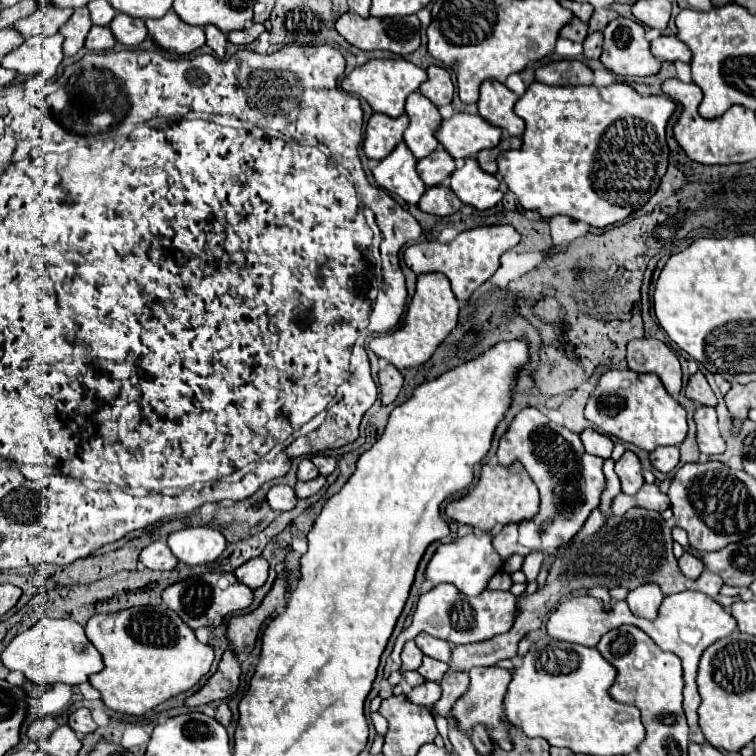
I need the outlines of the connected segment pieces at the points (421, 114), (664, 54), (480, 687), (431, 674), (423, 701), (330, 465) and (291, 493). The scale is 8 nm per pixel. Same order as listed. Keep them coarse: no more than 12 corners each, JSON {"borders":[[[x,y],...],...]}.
{"borders":[[[423,94],[405,102],[409,128],[403,134],[415,158],[439,144],[439,110]],[[659,36],[651,52],[665,62],[691,62],[677,36]],[[471,668],[469,690],[449,714],[471,736],[483,724],[491,742],[511,750],[503,696],[511,672]],[[423,658],[419,674],[425,680],[441,680],[447,664]],[[425,682],[413,688],[407,698],[431,706],[441,698],[439,682]],[[311,456],[311,462],[323,476],[335,470],[337,460],[333,456]],[[277,484],[267,492],[275,512],[295,508],[297,496],[291,486]]]}

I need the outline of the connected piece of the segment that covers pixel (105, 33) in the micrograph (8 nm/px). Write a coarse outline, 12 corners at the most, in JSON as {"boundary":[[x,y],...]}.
{"boundary":[[93,26],[85,48],[107,52],[115,38],[107,26]]}

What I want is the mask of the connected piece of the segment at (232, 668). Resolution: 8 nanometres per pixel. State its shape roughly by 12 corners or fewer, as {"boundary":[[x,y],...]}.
{"boundary":[[231,650],[223,652],[217,672],[185,700],[193,708],[233,696],[241,666]]}

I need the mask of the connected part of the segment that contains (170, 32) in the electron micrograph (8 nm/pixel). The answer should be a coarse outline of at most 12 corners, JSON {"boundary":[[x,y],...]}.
{"boundary":[[173,10],[145,24],[153,42],[187,56],[205,44],[203,28]]}

